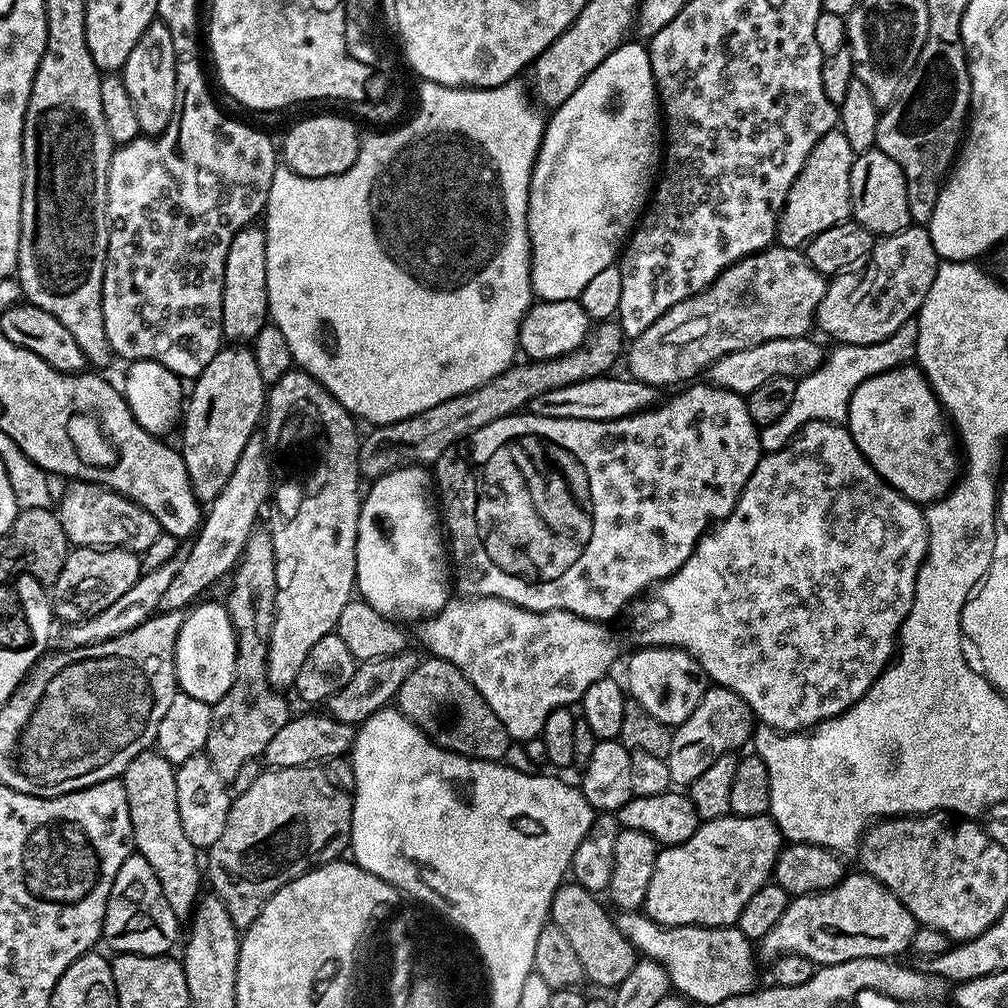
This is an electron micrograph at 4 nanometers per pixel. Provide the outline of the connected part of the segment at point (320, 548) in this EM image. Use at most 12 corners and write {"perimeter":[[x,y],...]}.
{"perimeter":[[306,371],[267,389],[278,464],[266,674],[295,685],[354,596],[358,424]]}

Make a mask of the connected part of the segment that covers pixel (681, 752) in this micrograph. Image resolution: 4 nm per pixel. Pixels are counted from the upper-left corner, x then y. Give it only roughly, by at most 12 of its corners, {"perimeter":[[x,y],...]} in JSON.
{"perimeter":[[710,686],[675,725],[673,785],[693,784],[710,762],[754,735],[752,707]]}

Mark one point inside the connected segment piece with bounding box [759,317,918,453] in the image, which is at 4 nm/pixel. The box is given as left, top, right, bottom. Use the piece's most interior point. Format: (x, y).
(824, 394)

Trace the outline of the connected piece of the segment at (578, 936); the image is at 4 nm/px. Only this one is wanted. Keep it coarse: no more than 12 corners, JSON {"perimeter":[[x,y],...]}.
{"perimeter":[[565,882],[550,920],[585,981],[614,990],[638,953],[597,893]]}

